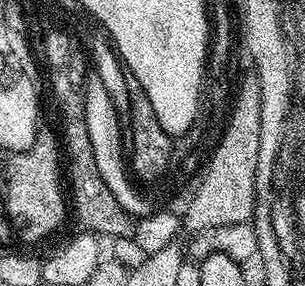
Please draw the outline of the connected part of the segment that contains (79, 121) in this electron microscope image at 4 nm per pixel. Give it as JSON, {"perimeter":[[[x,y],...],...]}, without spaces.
{"perimeter":[[[74,43],[71,48],[70,55],[66,59],[64,69],[57,70],[51,75],[53,76],[52,85],[59,99],[58,103],[61,108],[68,108],[68,119],[70,119],[70,139],[62,139],[65,145],[64,151],[66,161],[74,161],[74,167],[66,167],[68,178],[72,183],[70,191],[76,195],[78,203],[78,219],[83,230],[91,231],[93,234],[105,237],[128,237],[131,238],[134,233],[133,218],[128,218],[124,211],[122,201],[115,197],[110,191],[110,187],[106,187],[106,183],[102,183],[102,175],[98,175],[98,166],[94,164],[94,150],[90,144],[90,135],[86,126],[85,115],[85,99],[81,86],[73,79],[70,72],[77,62],[83,61],[84,56],[79,44]]]}

